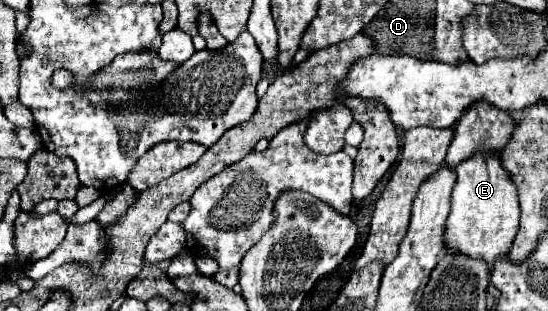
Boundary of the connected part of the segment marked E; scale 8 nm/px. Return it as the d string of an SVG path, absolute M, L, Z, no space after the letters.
M488 151L476 155L456 167L456 185L450 197L450 215L444 229L444 249L448 255L460 253L472 259L482 259L492 265L498 257L510 253L512 239L518 231L518 195L510 175L504 173L500 157Z

